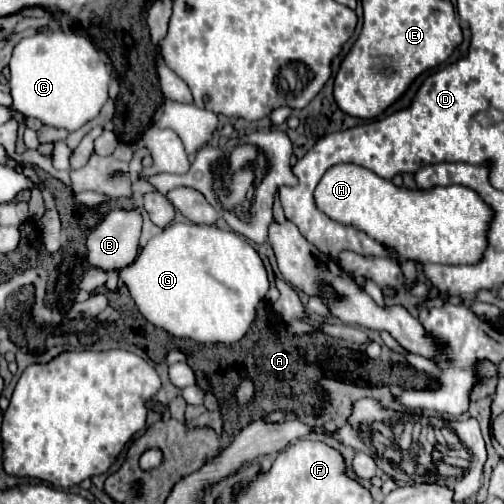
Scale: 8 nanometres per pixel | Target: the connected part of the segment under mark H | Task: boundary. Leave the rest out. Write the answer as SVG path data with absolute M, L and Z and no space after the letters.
M357 164L331 166L313 192L317 208L331 220L353 226L389 250L397 250L397 264L407 260L417 264L479 264L489 244L489 228L493 222L493 208L471 188L461 184L433 186L429 190L395 186L391 180L377 176L375 172Z

